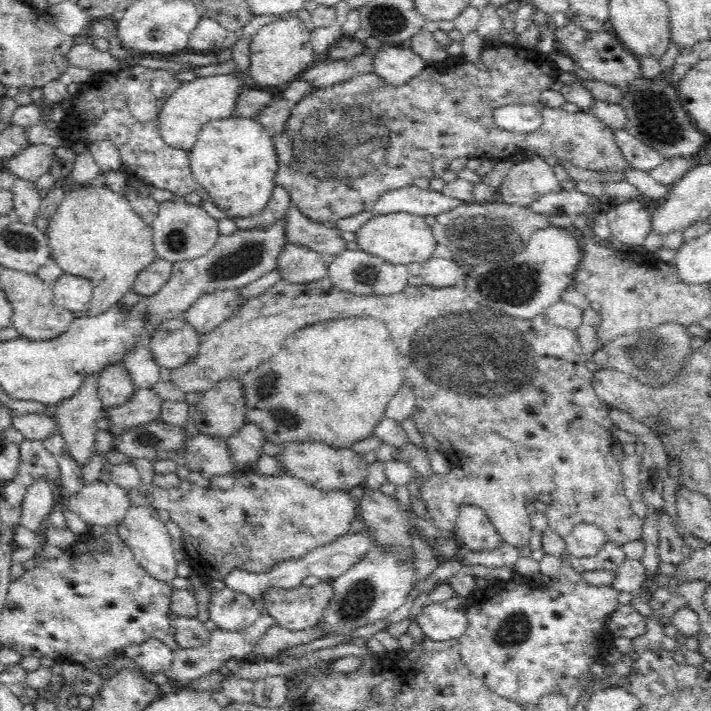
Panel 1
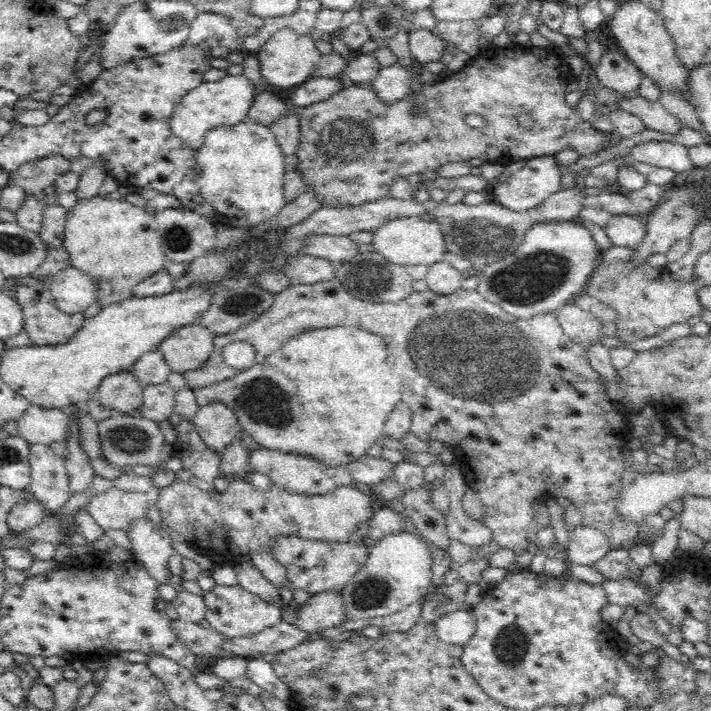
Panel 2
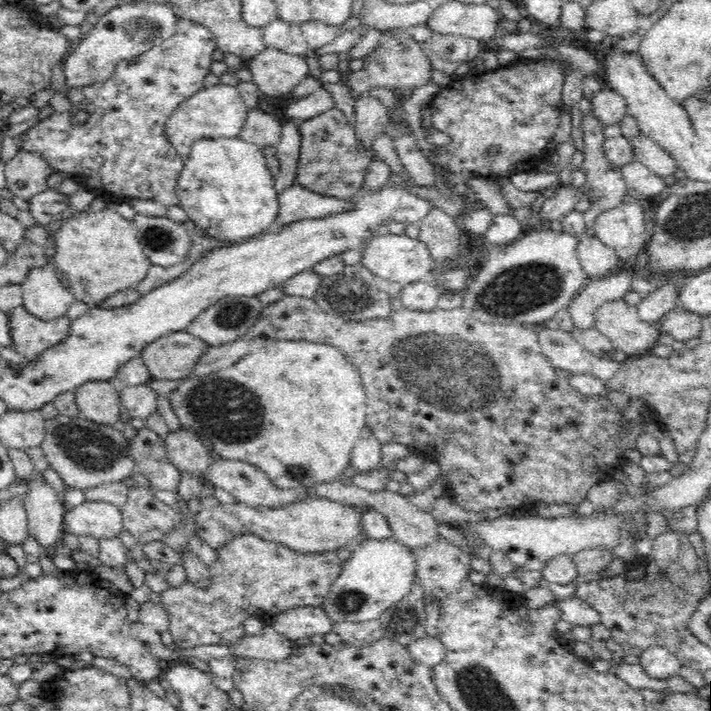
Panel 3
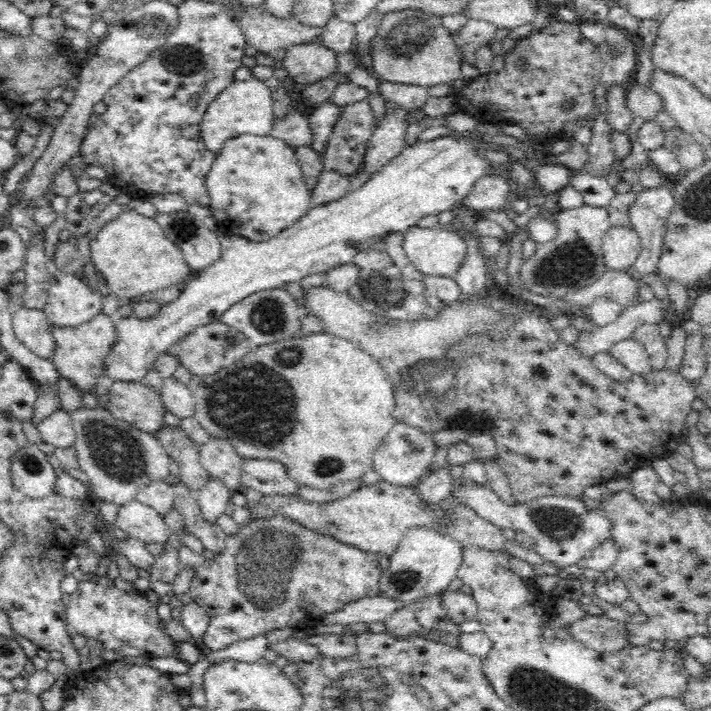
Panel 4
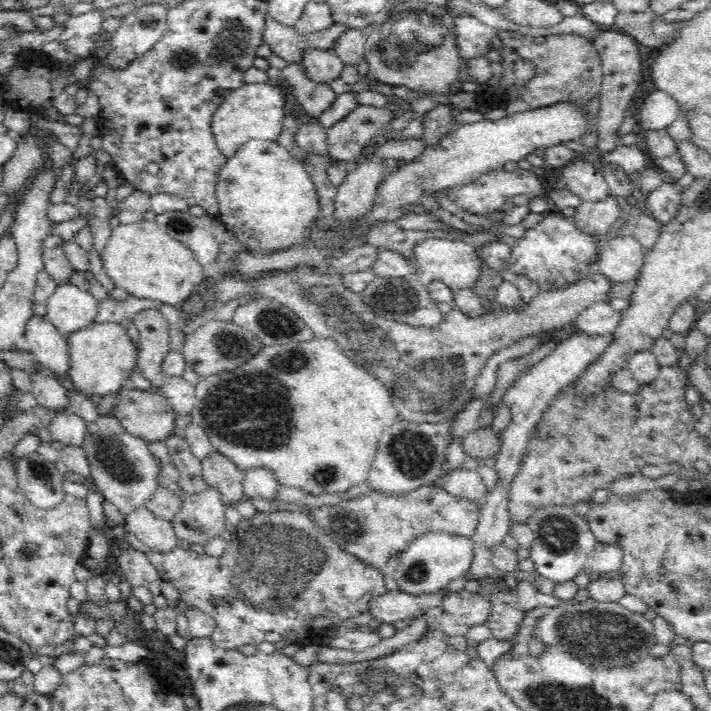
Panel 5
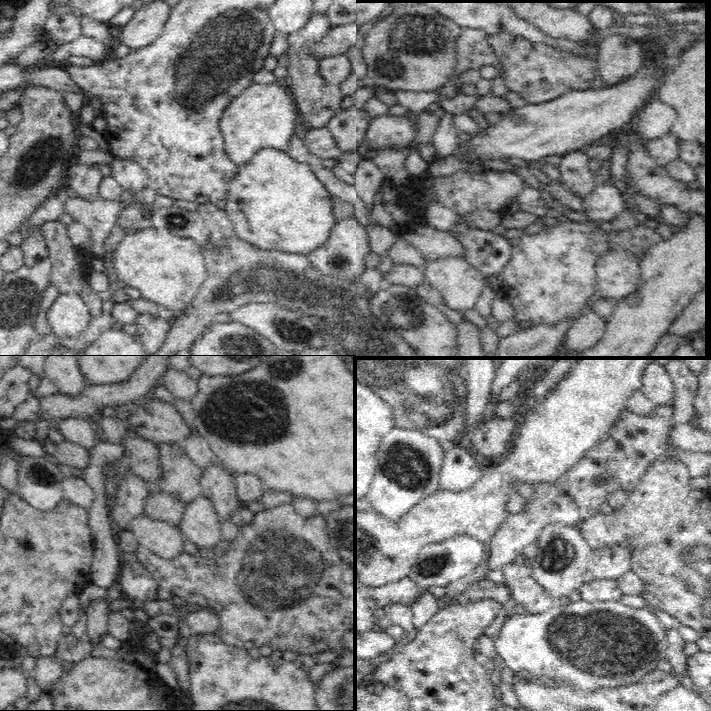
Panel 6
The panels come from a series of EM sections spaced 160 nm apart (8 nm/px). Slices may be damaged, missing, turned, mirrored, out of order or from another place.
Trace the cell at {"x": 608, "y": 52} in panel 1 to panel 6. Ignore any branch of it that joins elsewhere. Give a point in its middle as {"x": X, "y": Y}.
{"x": 657, "y": 120}

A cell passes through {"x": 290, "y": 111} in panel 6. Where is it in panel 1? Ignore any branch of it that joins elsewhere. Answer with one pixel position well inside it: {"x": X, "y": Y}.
{"x": 209, "y": 99}

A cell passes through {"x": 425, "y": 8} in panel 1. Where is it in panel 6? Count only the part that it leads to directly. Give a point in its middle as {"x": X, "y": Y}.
{"x": 570, "y": 24}

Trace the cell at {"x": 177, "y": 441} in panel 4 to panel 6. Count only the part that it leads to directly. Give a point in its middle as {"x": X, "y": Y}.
{"x": 182, "y": 476}

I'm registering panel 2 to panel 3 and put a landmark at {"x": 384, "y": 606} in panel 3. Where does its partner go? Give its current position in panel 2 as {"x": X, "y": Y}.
{"x": 420, "y": 593}

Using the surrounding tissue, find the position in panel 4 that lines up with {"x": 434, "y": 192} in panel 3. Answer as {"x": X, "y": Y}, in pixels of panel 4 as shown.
{"x": 457, "y": 178}

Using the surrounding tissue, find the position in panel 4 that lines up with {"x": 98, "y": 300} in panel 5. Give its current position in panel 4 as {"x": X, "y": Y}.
{"x": 98, "y": 300}

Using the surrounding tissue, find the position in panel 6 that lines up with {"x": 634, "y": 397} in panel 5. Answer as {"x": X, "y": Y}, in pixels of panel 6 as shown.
{"x": 635, "y": 401}

